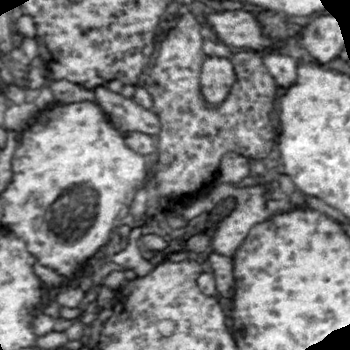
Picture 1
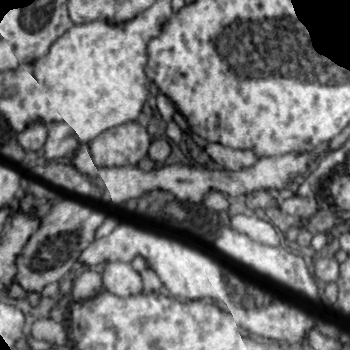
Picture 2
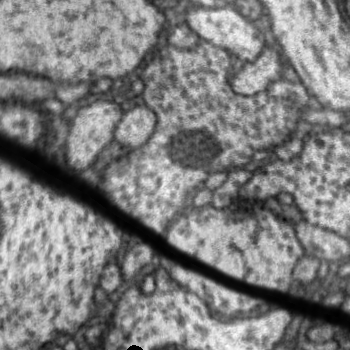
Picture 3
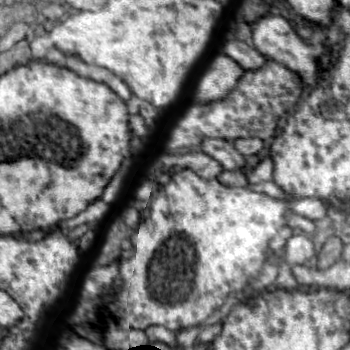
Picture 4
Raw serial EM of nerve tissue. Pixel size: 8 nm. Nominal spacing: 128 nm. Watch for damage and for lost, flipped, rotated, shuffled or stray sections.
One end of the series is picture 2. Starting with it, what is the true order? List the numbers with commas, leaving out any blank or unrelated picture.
2, 4, 1, 3

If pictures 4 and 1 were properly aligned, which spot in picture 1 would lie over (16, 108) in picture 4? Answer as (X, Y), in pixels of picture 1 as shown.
(335, 285)

